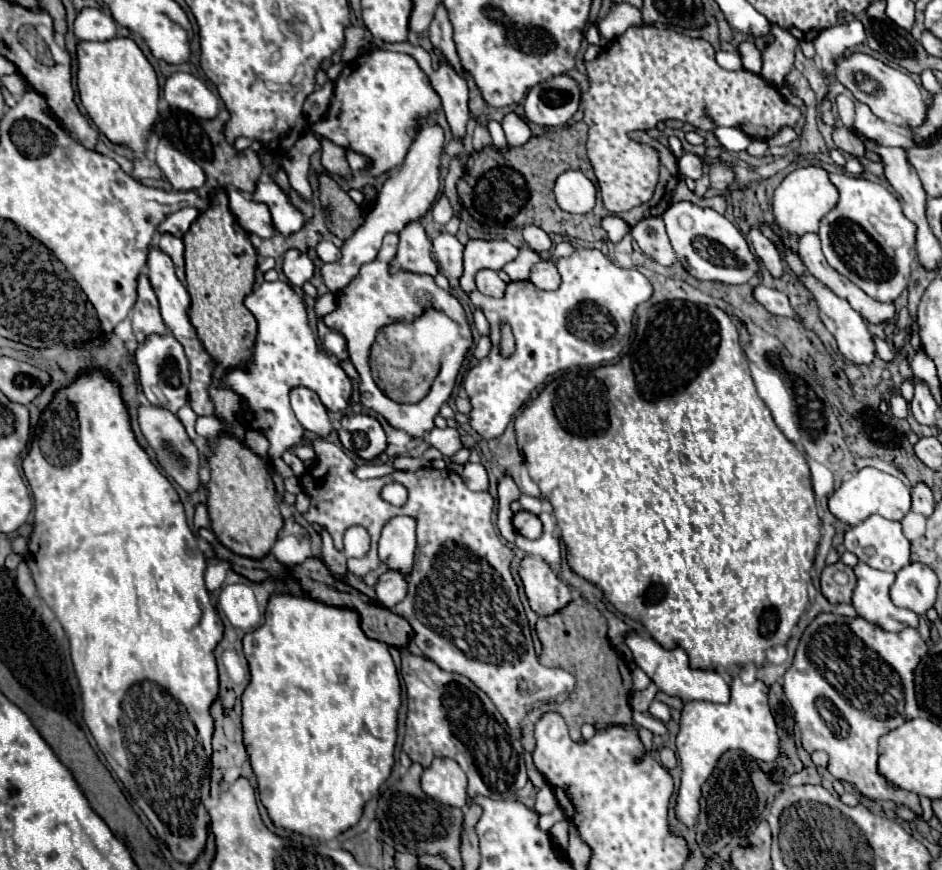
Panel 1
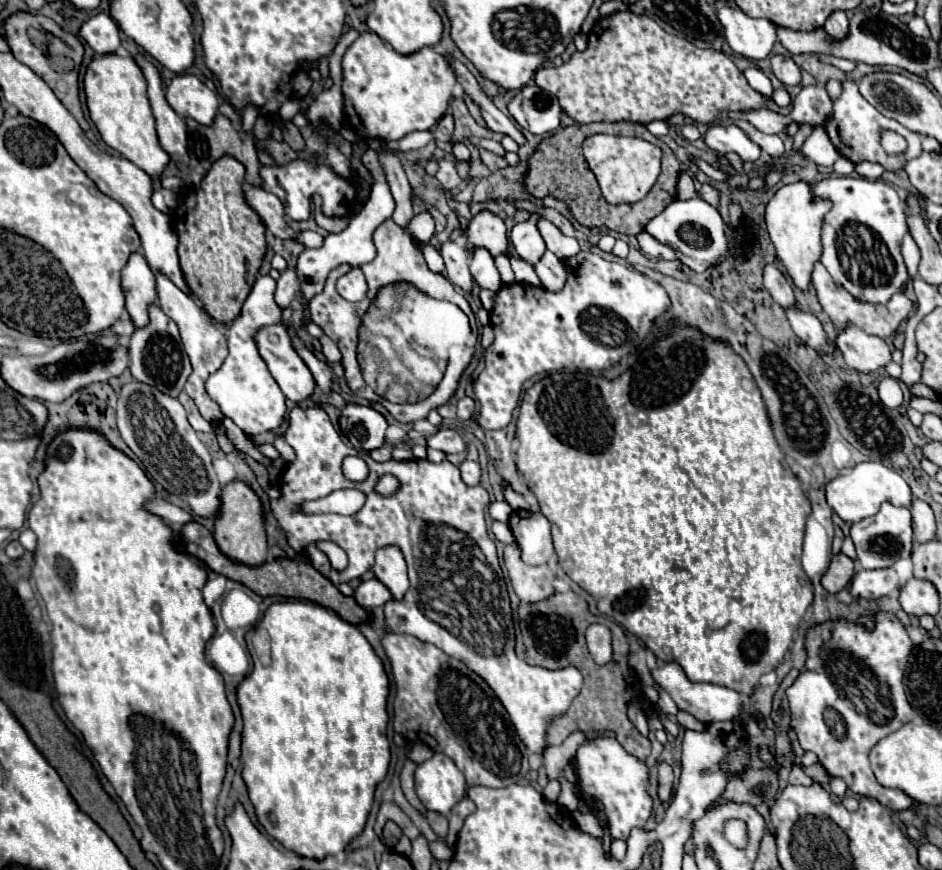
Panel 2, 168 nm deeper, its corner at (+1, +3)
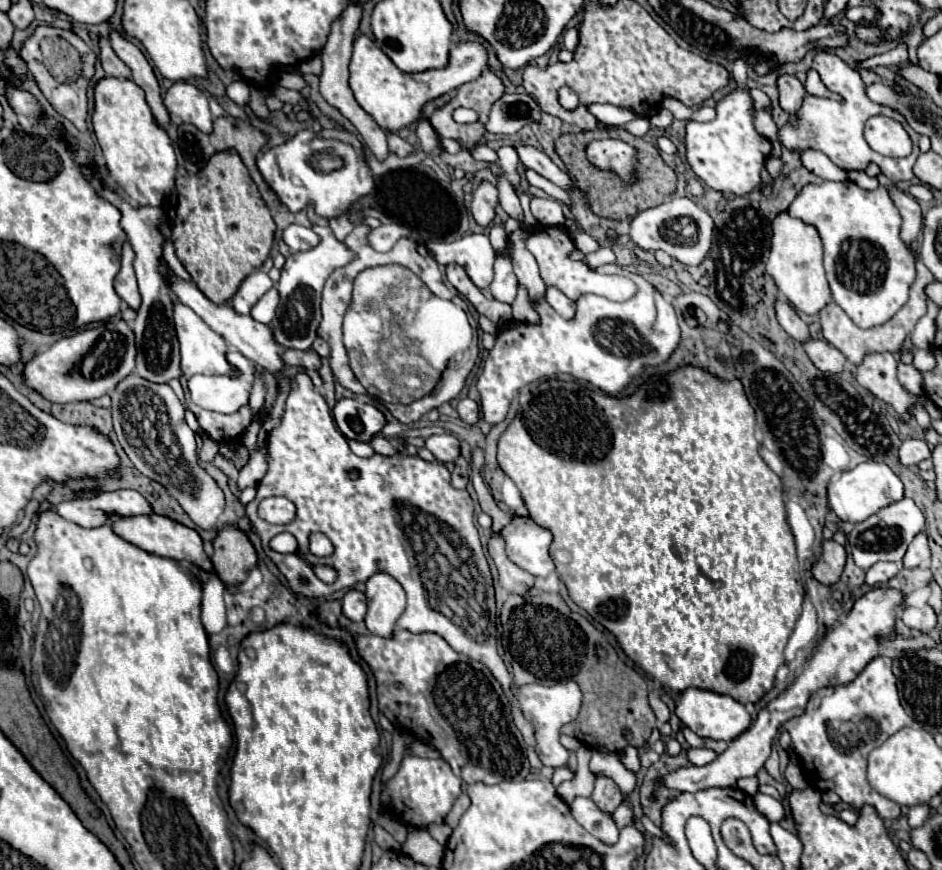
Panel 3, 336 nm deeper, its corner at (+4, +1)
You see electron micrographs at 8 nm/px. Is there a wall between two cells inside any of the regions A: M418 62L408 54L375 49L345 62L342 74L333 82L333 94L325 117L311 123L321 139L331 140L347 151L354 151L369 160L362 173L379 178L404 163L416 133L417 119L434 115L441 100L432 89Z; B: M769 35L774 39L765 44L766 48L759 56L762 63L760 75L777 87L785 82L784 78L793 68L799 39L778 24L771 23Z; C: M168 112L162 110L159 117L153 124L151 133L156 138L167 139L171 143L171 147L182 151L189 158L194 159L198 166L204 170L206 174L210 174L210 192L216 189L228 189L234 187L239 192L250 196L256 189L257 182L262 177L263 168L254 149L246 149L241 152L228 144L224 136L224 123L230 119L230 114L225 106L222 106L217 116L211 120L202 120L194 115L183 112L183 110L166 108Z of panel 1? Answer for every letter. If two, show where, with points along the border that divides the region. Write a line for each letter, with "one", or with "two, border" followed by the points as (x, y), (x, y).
A: one
B: one
C: one

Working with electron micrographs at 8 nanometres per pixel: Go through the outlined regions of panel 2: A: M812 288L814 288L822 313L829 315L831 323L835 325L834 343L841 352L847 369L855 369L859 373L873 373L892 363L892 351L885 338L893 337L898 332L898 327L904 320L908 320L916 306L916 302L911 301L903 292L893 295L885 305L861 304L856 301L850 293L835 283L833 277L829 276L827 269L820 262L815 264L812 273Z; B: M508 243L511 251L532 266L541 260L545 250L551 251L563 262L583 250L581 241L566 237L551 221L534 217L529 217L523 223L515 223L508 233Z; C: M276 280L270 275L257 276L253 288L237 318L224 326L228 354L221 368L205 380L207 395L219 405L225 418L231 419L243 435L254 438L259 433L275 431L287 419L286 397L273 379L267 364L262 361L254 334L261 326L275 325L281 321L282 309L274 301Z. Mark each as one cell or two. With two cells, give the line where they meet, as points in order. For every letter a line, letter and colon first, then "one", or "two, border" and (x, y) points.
A: two, border (835, 331), (853, 326), (867, 334), (883, 339)
B: two, border (537, 219), (535, 223), (536, 228), (544, 241), (546, 249)
C: one

